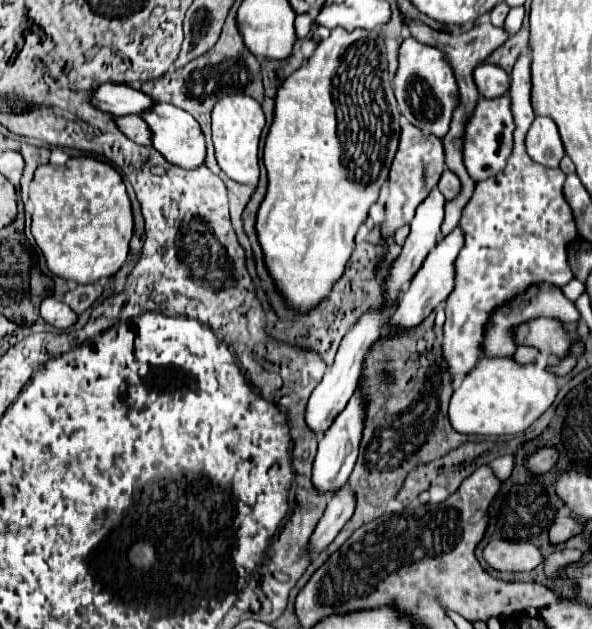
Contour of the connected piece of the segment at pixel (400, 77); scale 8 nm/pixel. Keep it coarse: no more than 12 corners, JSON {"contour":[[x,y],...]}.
{"contour":[[400,45],[398,109],[436,137],[448,133],[458,85],[438,47]]}

